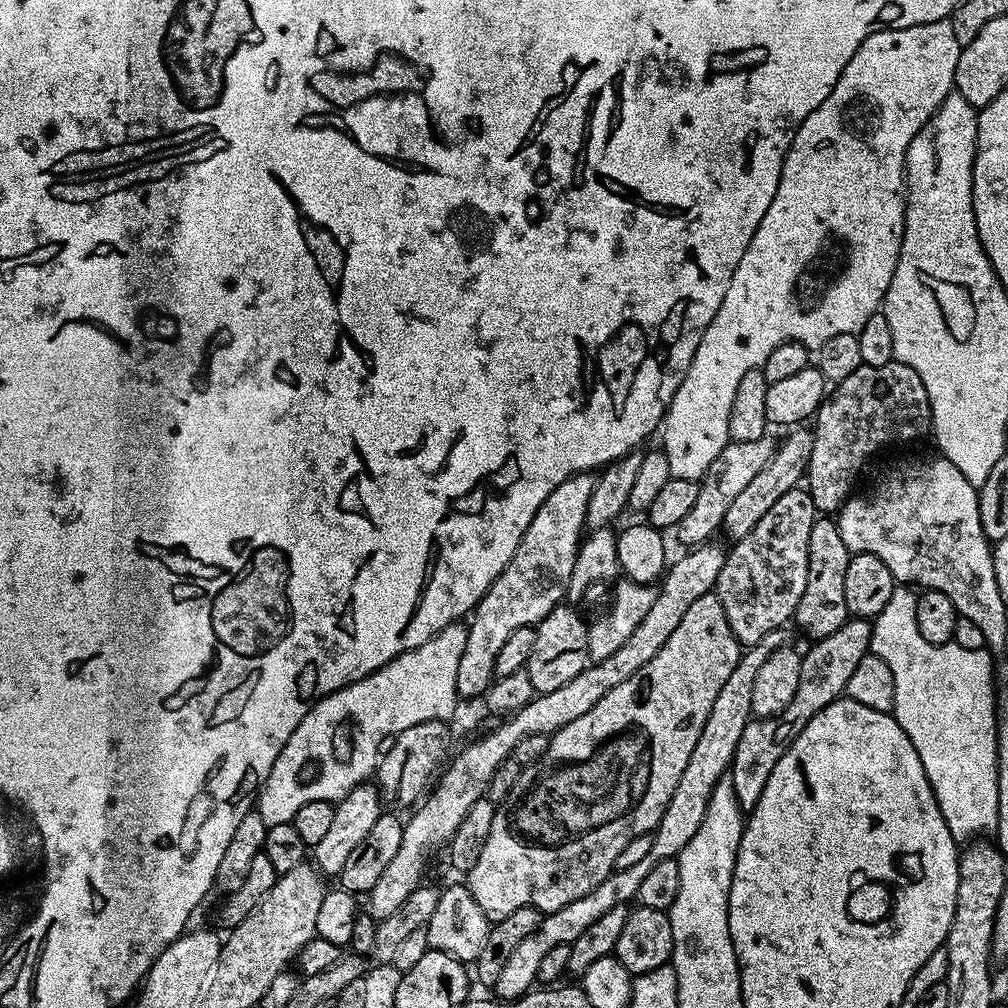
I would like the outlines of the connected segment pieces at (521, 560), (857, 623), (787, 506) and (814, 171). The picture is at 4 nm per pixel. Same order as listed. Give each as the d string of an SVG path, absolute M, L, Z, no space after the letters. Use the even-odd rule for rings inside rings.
M580 472L576 476L566 478L566 482L562 482L562 486L555 488L550 498L546 498L546 502L538 506L538 514L530 518L530 526L526 526L526 534L522 534L518 550L514 550L514 558L506 562L502 574L494 578L486 594L470 613L470 619L466 624L468 629L466 650L462 650L462 659L458 661L457 697L483 697L494 679L494 662L502 650L502 645L510 638L510 634L514 634L514 630L522 626L539 624L542 618L546 618L546 614L550 614L550 610L557 608L567 597L570 574L574 571L574 558L586 536L586 508L590 506L590 496L594 494L595 486L596 476L592 472Z
M848 618L828 637L819 637L817 644L800 657L800 673L798 674L798 691L794 694L790 706L777 716L753 718L748 721L746 730L742 730L742 738L738 738L738 750L734 750L730 779L734 786L734 794L738 798L741 810L750 810L758 806L758 798L762 798L762 790L770 779L774 766L778 766L782 754L790 750L794 738L806 730L806 722L818 714L818 710L826 710L830 702L841 699L846 682L854 675L854 670L862 658L869 655L872 646L872 620L868 618Z
M798 486L758 521L758 526L727 549L724 565L716 579L715 594L726 610L730 630L741 645L757 644L776 628L784 628L797 615L796 607L806 590L810 530L818 519L814 498Z
M951 19L935 20L909 28L884 28L881 32L870 34L862 46L846 62L834 90L802 122L798 134L794 134L794 142L784 159L782 178L778 182L778 190L774 193L774 202L770 202L770 210L766 210L766 218L758 222L758 230L754 230L754 238L750 238L750 246L746 246L746 254L742 254L742 262L738 262L738 270L734 270L734 278L730 278L730 286L726 290L726 298L722 298L722 306L718 306L718 314L706 326L706 334L702 334L702 342L698 342L698 350L694 350L694 358L690 362L690 370L686 370L686 378L682 378L682 386L674 394L668 412L662 421L664 444L662 451L666 454L666 462L670 462L672 478L686 478L697 482L704 479L706 470L710 470L710 462L722 454L722 450L730 443L728 439L728 423L730 422L730 405L734 403L734 393L738 391L738 382L742 382L742 374L750 374L755 368L763 369L766 358L770 358L774 346L787 340L797 340L808 349L815 350L822 346L834 334L857 333L866 326L866 318L881 311L884 295L890 286L890 278L894 278L894 270L898 266L898 258L902 250L904 237L904 206L906 203L906 177L904 163L910 142L922 130L922 126L942 106L942 102L954 90L956 83L956 67L960 57L961 45L954 38L954 26Z

